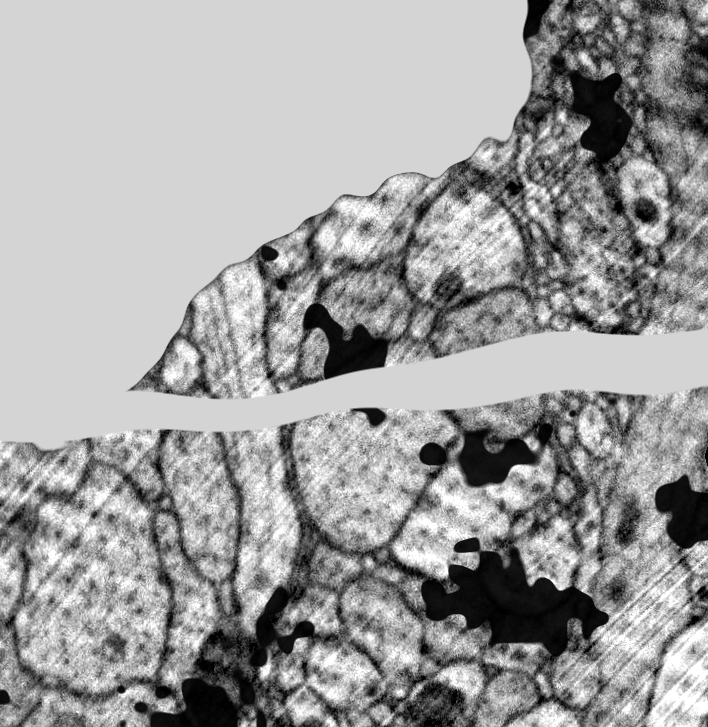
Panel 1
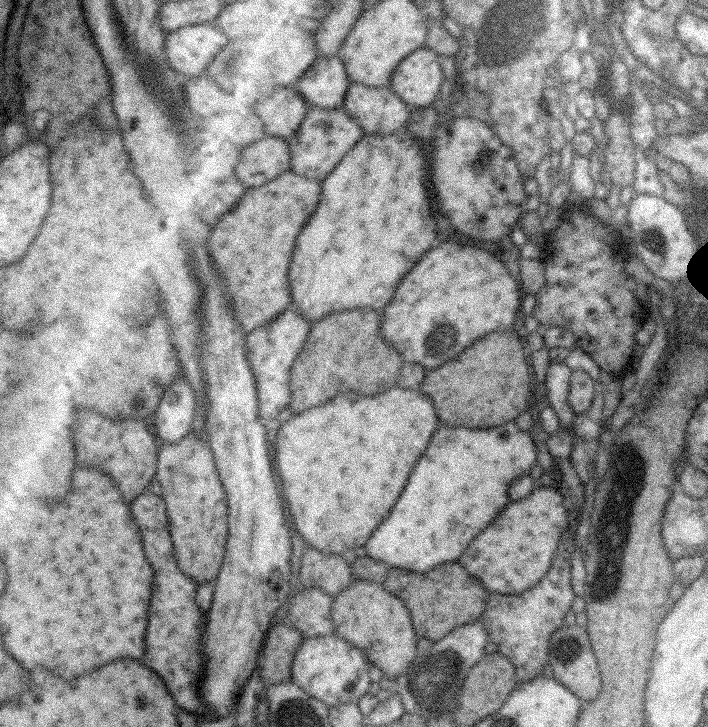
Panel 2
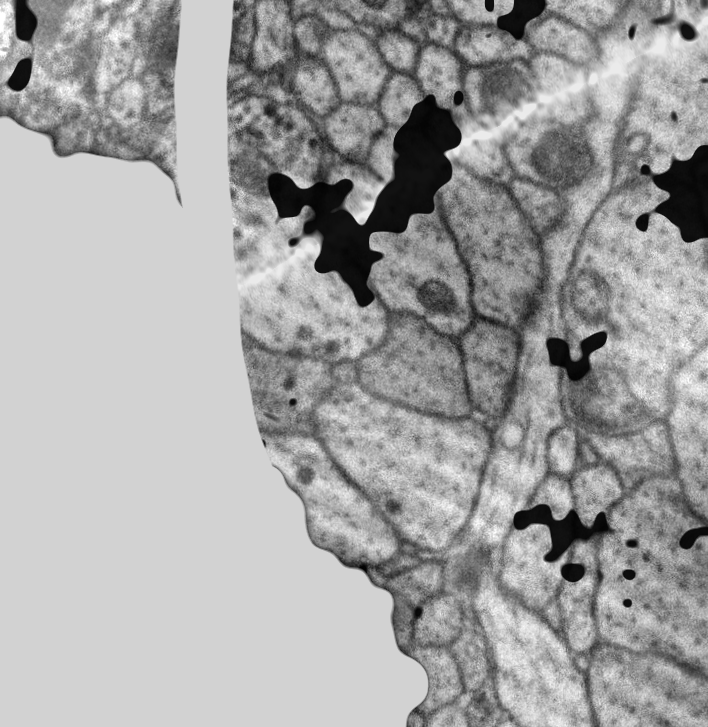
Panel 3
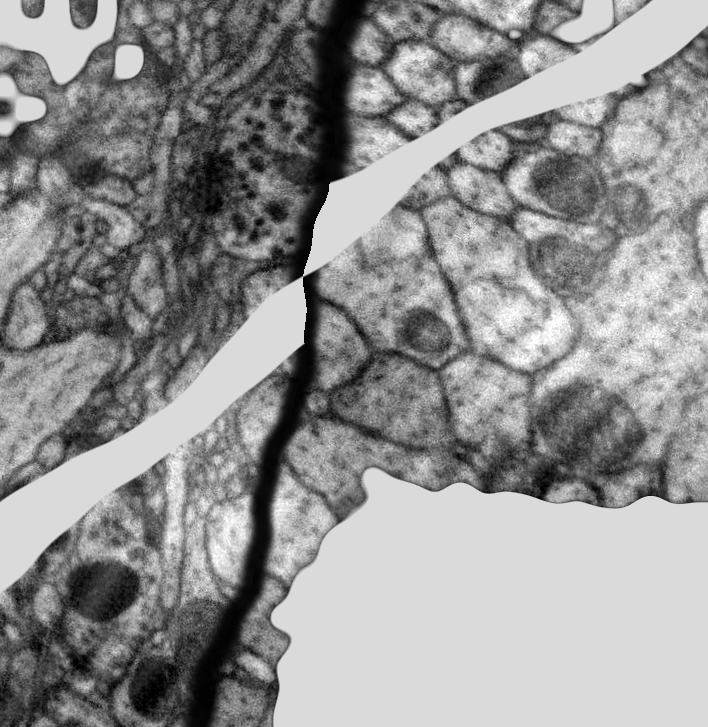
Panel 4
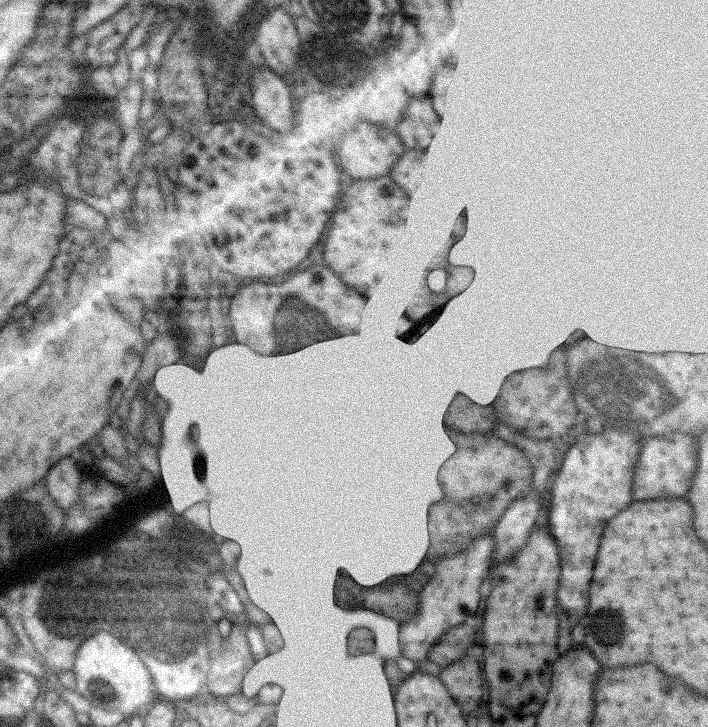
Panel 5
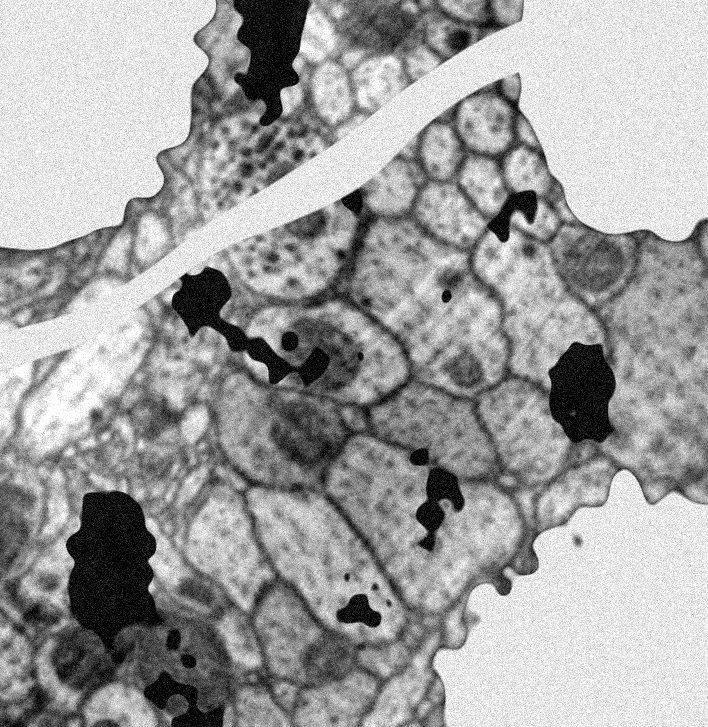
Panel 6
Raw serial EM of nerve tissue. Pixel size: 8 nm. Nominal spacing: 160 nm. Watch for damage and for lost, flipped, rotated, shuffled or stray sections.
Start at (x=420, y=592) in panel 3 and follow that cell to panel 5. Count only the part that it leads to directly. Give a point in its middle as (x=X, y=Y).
(x=397, y=605)

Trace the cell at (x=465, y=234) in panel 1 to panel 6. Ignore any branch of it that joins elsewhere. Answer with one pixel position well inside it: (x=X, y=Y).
(x=334, y=352)

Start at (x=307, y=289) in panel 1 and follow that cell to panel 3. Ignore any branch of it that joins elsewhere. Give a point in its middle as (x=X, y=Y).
(x=490, y=351)

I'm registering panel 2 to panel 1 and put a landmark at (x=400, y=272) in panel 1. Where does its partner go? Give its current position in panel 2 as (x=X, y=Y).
(x=397, y=313)

